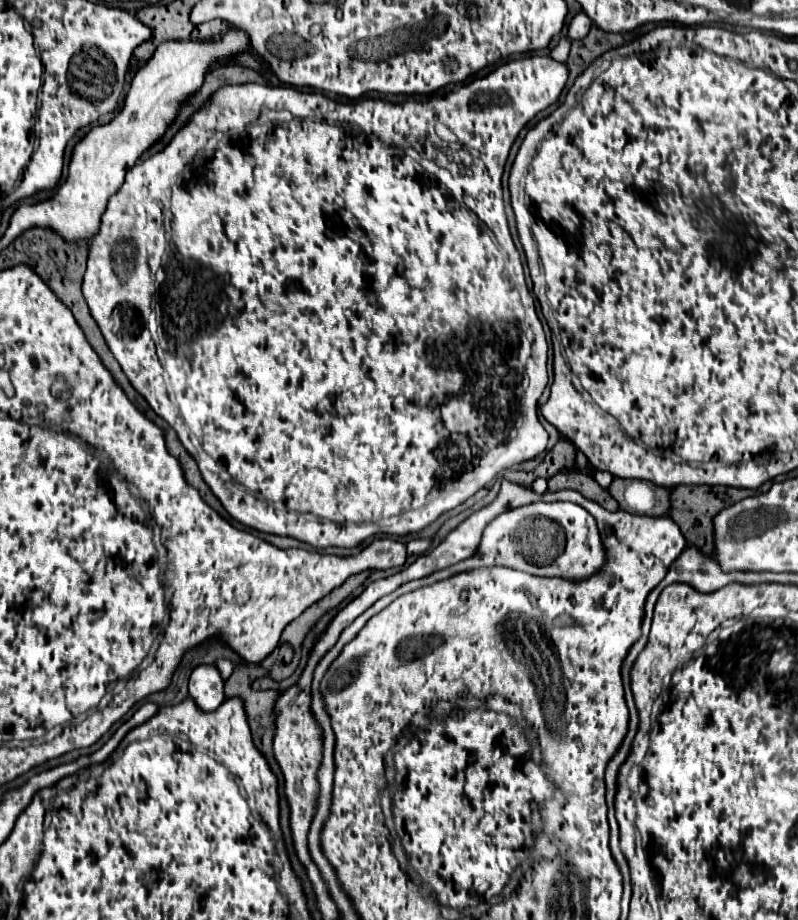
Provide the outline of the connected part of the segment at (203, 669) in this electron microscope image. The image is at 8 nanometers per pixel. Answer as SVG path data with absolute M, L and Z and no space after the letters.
M198 666L190 676L190 698L202 712L214 712L224 698L224 680L216 666Z

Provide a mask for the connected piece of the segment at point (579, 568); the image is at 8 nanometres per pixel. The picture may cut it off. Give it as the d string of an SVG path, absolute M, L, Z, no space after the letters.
M534 502L530 506L520 506L520 508L514 508L514 510L508 510L500 516L496 516L496 520L492 520L484 528L476 556L470 556L470 558L466 558L454 566L448 566L440 572L434 572L426 578L406 582L398 590L394 590L392 594L380 598L340 634L336 646L344 648L344 644L350 642L374 614L384 610L398 596L412 592L416 588L434 584L438 580L450 578L454 574L472 570L472 568L506 566L506 568L522 570L522 572L528 572L534 576L558 576L558 578L566 578L566 580L584 580L584 578L596 574L604 560L606 560L606 552L604 552L604 544L600 540L596 522L578 504L572 504L572 502Z

